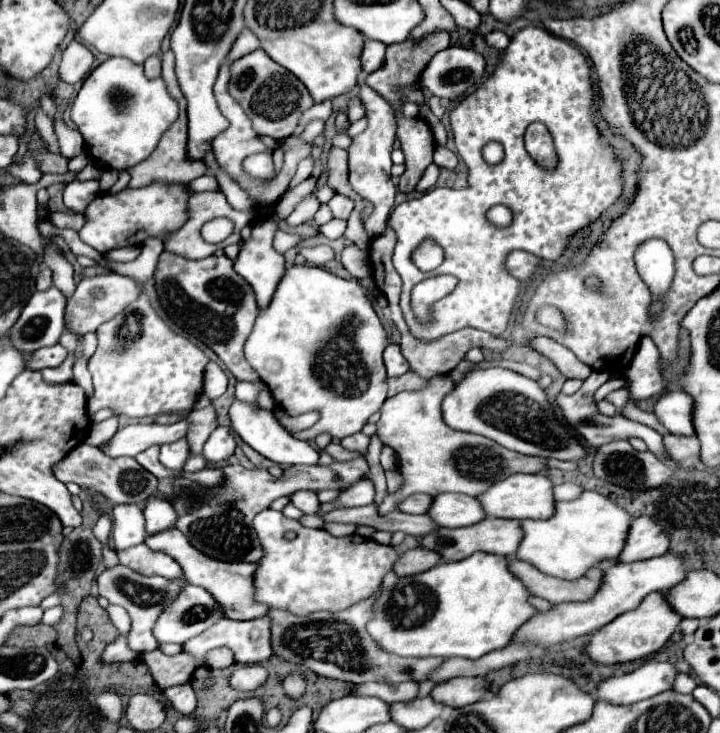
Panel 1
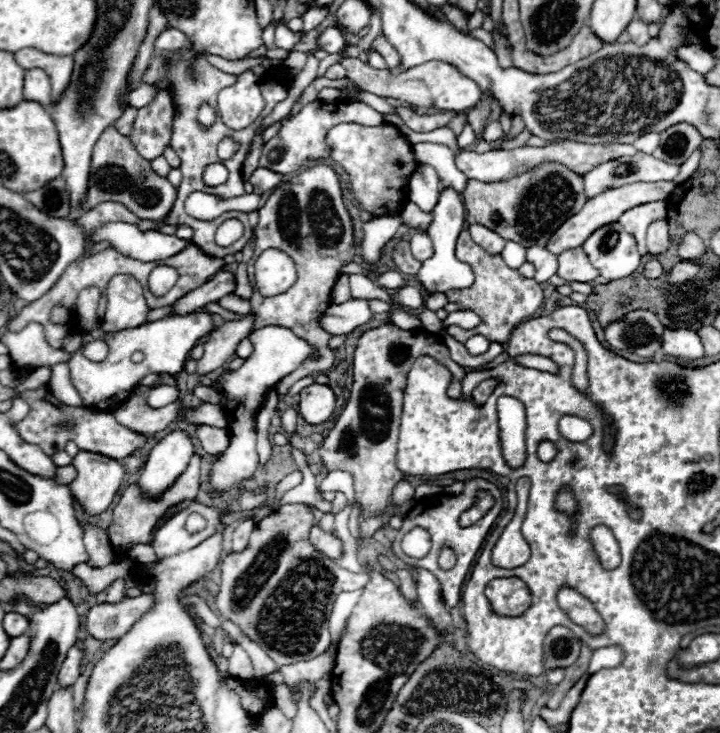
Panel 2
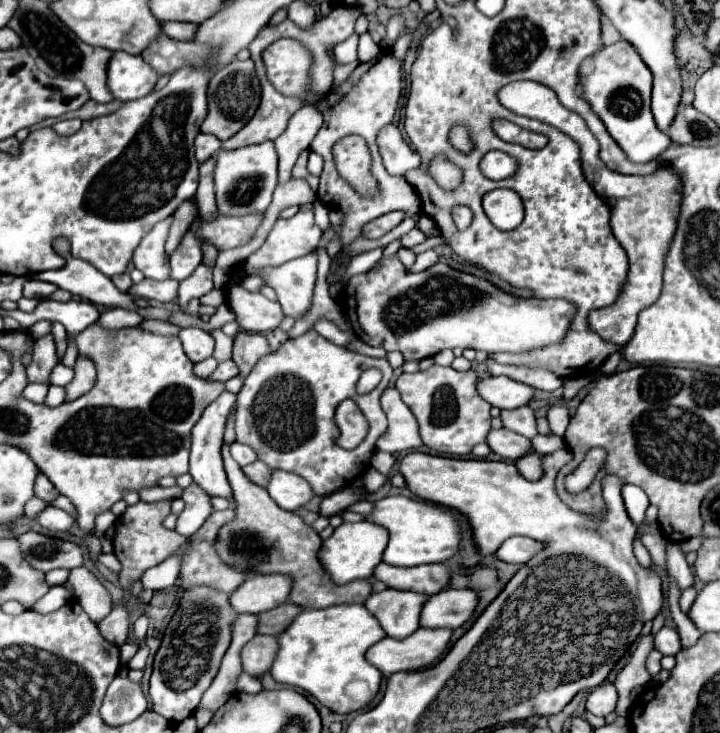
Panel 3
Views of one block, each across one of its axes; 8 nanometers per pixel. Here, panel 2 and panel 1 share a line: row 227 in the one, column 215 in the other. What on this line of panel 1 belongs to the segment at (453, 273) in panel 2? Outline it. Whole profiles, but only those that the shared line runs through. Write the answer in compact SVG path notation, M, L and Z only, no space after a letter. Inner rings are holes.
M218 426L210 438L206 440L206 460L208 462L226 462L228 458L232 458L234 454L234 448L236 448L236 442L234 442L234 436L230 432L230 428L224 428L224 426Z

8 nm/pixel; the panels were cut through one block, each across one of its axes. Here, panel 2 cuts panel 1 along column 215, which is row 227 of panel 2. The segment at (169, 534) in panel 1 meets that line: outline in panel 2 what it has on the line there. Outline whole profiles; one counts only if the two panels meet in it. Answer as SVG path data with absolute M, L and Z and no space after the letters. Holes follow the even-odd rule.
M634 182L634 184L626 184L622 188L614 188L614 190L606 190L594 198L590 198L584 208L570 216L552 236L550 236L550 242L546 244L546 248L552 252L552 254L562 254L564 250L568 248L576 248L576 246L582 246L586 242L586 238L598 228L598 226L606 226L610 222L616 222L622 212L630 210L632 206L638 206L638 204L646 204L646 202L654 202L654 200L664 200L668 194L672 194L676 188L674 182Z

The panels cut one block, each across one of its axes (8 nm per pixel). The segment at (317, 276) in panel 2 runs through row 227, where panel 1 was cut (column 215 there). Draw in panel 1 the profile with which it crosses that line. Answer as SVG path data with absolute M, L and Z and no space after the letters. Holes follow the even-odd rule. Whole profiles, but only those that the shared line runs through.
M162 252L154 272L154 280L160 306L176 326L180 326L186 334L194 336L196 340L212 348L238 380L252 382L260 378L250 368L242 352L242 346L250 336L254 320L258 316L256 298L250 284L236 274L236 270L232 268L232 260L228 256L186 260L182 256Z

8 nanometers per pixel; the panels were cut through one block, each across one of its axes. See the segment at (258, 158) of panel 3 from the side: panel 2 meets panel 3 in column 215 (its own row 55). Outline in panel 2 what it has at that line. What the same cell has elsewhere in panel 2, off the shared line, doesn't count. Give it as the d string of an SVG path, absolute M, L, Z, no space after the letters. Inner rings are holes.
M176 50L176 52L170 52L170 56L172 56L172 70L166 74L166 78L170 78L170 80L174 82L174 86L176 86L176 96L172 98L174 110L176 110L176 116L174 116L174 132L172 132L172 148L176 150L176 154L178 154L180 160L182 160L182 164L180 164L182 184L180 184L180 188L178 188L178 196L176 196L176 202L174 202L174 206L172 206L172 210L170 210L170 214L168 214L168 218L166 218L164 222L160 222L160 224L188 224L188 226L194 230L194 242L196 242L198 248L202 248L204 252L210 252L210 254L216 254L216 256L222 256L222 258L224 258L226 254L236 254L236 252L240 252L240 250L246 246L246 242L252 238L252 226L250 226L250 222L248 222L248 214L244 214L244 212L226 212L226 214L222 214L220 218L216 218L216 220L212 220L212 222L202 222L202 220L196 220L196 218L192 218L192 216L186 214L186 210L184 210L184 200L186 200L188 194L194 192L194 190L210 192L210 194L216 194L216 196L222 196L222 198L242 196L242 194L244 194L244 180L242 180L242 166L240 166L240 164L244 162L244 158L246 158L246 154L248 154L250 143L247 142L252 142L252 138L254 138L254 134L256 134L256 128L230 130L220 118L218 118L208 130L202 130L202 128L200 128L200 124L196 122L198 106L200 106L202 102L208 102L212 108L216 108L216 96L218 96L218 92L220 92L222 88L226 88L226 86L232 86L232 84L236 82L236 76L226 74L226 72L214 68L214 66L212 66L210 62L206 62L204 58L188 60L188 58L186 58L186 52L190 52L190 50ZM224 136L232 136L236 142L240 142L240 150L236 152L236 156L234 156L232 160L220 160L218 154L216 154L216 146L218 146L218 142L220 142ZM216 162L220 162L220 164L224 164L224 166L228 168L228 180L226 180L222 186L210 188L210 186L204 184L202 174L204 174L204 168L206 168L208 164L216 164ZM228 218L238 218L238 220L244 224L244 234L242 234L240 240L236 240L236 242L230 244L230 246L218 246L218 244L214 242L214 234L216 234L218 226L220 226L224 220L228 220Z

